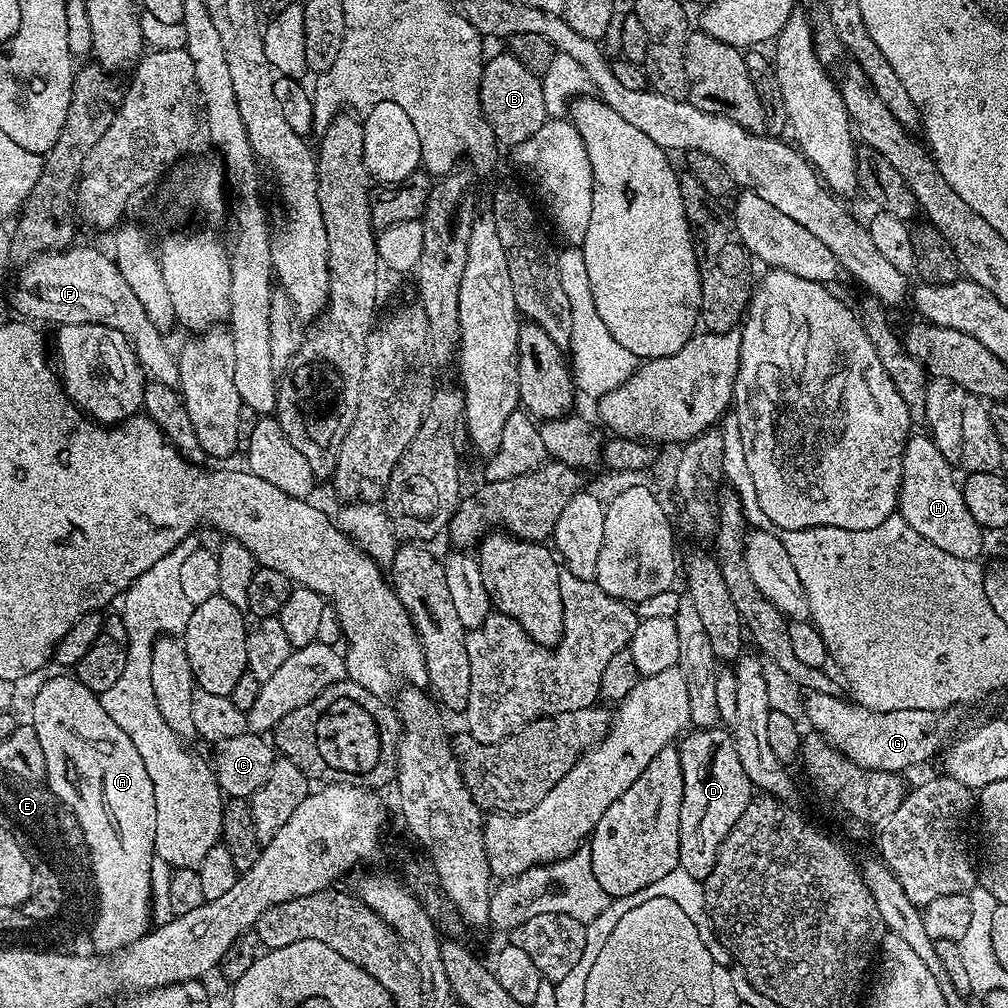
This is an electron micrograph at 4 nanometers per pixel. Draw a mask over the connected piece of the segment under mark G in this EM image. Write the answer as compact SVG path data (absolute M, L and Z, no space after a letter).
M808 692L804 712L813 729L821 732L833 748L858 766L879 772L903 773L915 764L927 765L940 743L955 728L958 716L954 710L890 710L875 712L843 695L831 696Z

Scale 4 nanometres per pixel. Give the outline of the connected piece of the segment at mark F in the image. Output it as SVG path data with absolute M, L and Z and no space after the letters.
M69 246L63 250L53 250L41 252L32 260L19 265L20 273L16 276L16 289L12 292L12 308L17 317L27 318L32 322L45 320L51 326L62 324L101 324L110 326L118 330L128 339L129 346L134 350L138 358L140 367L155 383L163 384L164 387L175 389L180 382L177 357L168 353L168 348L164 345L165 337L146 318L146 310L142 310L142 302L134 295L134 290L130 290L130 285L126 283L126 278L118 270L115 259L107 251L99 252L96 248L76 248Z

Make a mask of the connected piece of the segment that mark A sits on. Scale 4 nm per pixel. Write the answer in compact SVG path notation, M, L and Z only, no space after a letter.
M60 674L64 676L56 676L53 680L48 680L36 692L36 697L30 700L30 706L34 710L37 728L39 729L40 741L44 746L44 752L47 753L48 771L51 773L52 784L55 784L56 792L60 793L60 797L64 797L68 803L75 805L76 812L79 812L81 824L84 824L90 846L90 880L96 883L94 895L97 896L100 903L94 909L94 919L92 924L92 944L97 953L115 954L123 952L126 946L130 946L135 940L141 940L144 933L149 931L150 921L152 918L152 891L150 890L150 862L156 850L156 807L154 806L154 786L150 786L150 774L146 774L146 765L142 763L142 757L138 754L138 749L134 747L134 742L130 742L130 734L126 734L126 730L122 730L122 726L118 726L118 722L114 722L114 718L110 718L110 714L106 714L106 710L102 706L99 695L91 692L86 686L82 686L82 682L73 678L68 674Z

